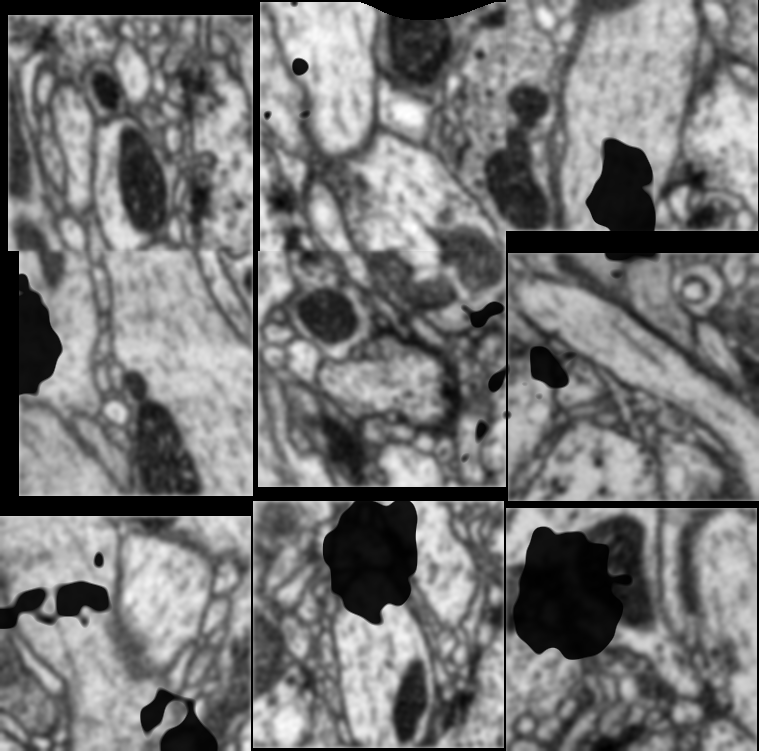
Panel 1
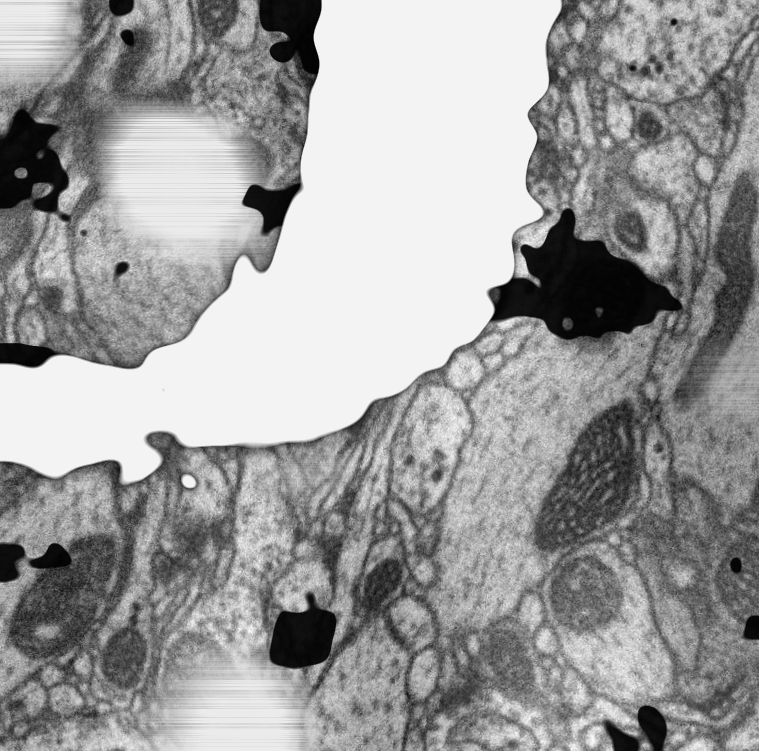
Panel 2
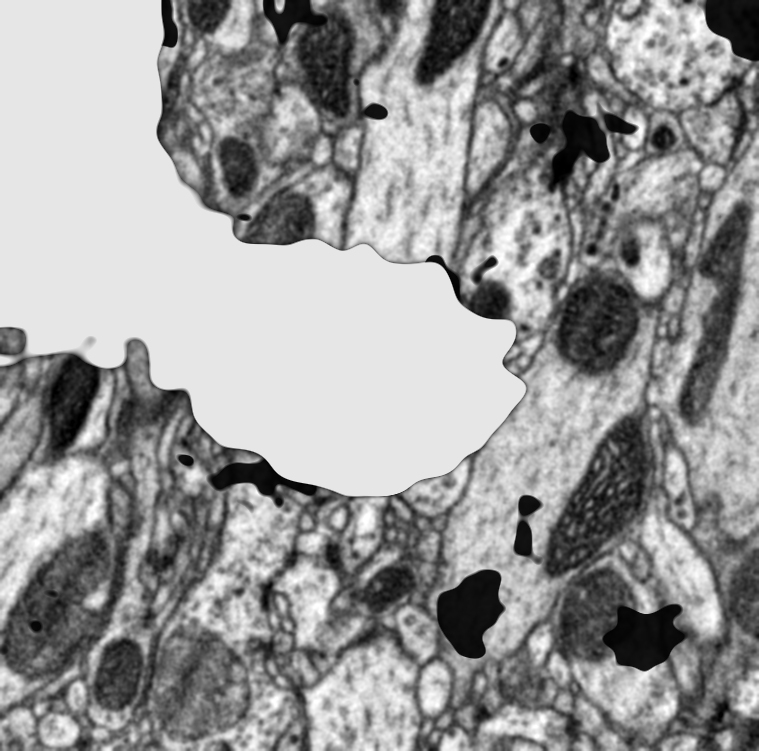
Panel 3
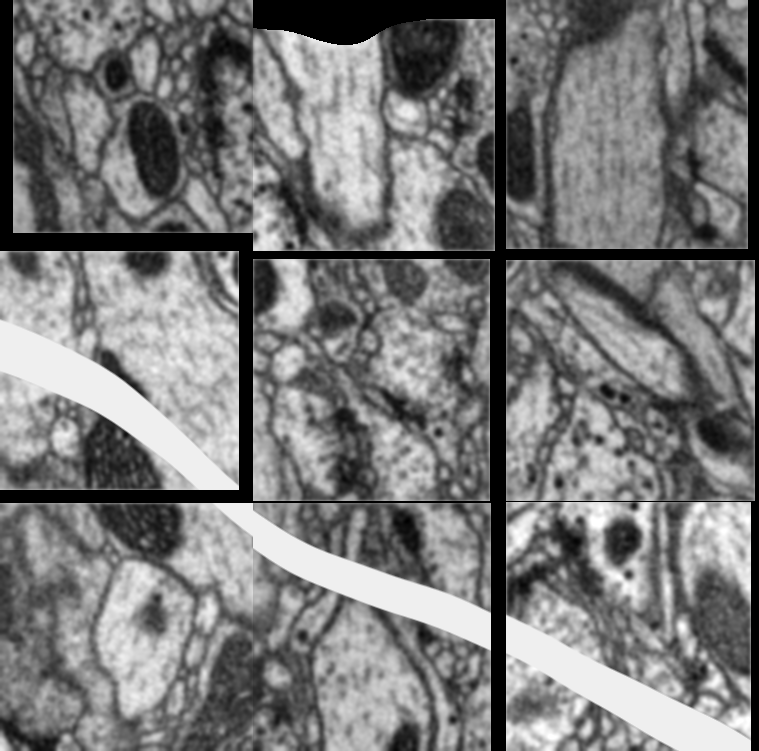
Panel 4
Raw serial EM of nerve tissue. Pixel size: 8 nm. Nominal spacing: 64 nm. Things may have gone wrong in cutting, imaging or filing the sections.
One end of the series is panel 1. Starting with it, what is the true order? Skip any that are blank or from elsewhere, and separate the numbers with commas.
1, 4, 2, 3

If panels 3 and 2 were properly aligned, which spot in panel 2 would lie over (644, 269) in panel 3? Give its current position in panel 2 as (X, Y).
(651, 257)

